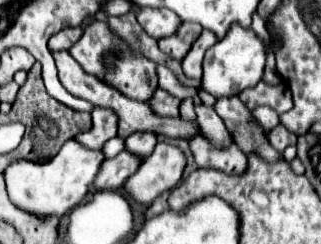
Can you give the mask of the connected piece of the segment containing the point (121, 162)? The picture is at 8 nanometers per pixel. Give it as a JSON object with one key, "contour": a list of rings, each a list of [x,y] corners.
{"contour":[[[123,150],[121,154],[117,154],[111,160],[103,162],[103,168],[99,170],[99,176],[95,176],[95,184],[91,186],[91,192],[97,190],[119,190],[125,180],[137,172],[139,164],[143,162],[143,158]]]}

